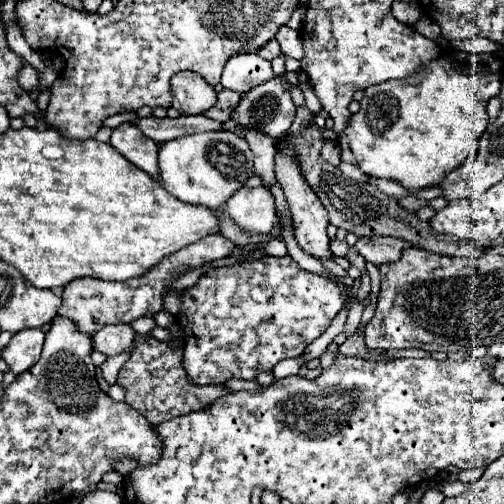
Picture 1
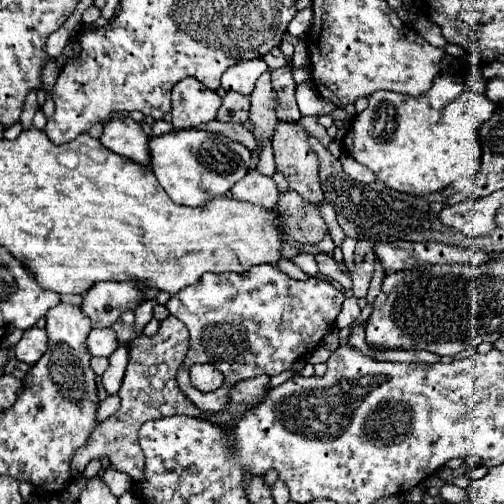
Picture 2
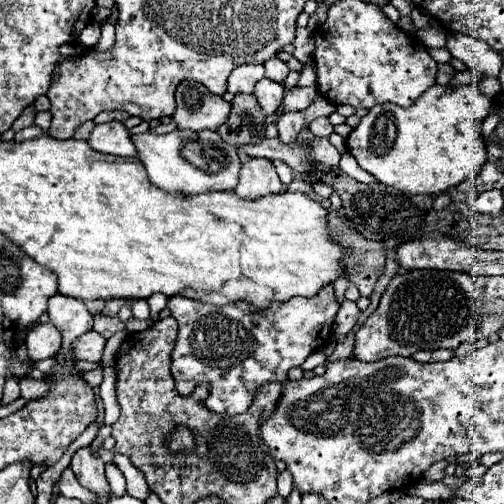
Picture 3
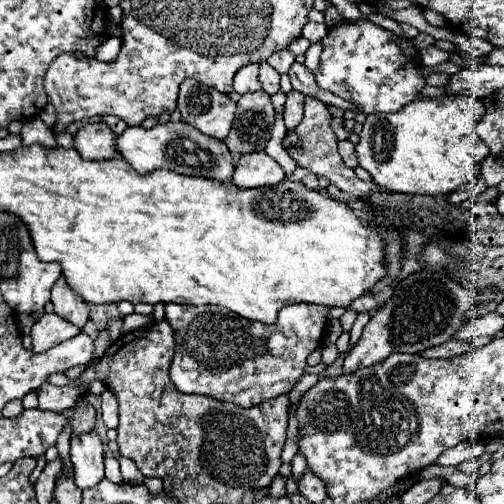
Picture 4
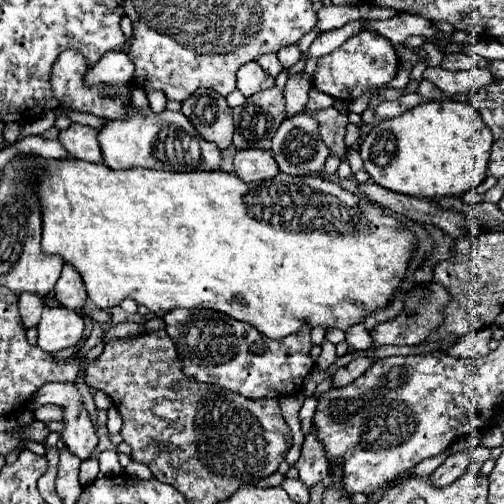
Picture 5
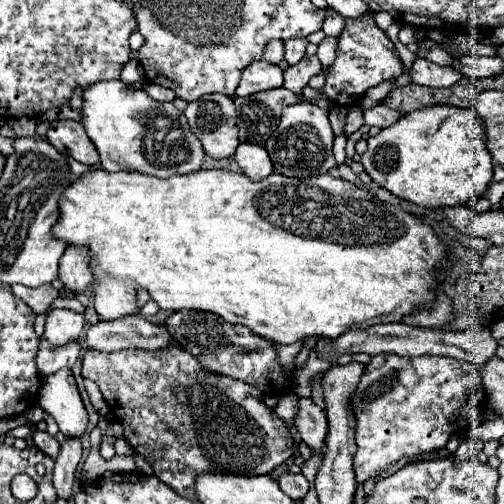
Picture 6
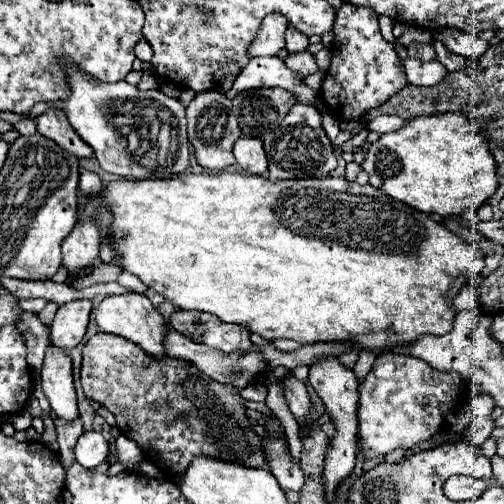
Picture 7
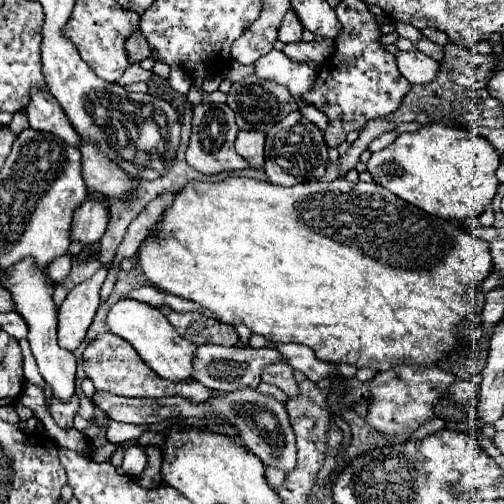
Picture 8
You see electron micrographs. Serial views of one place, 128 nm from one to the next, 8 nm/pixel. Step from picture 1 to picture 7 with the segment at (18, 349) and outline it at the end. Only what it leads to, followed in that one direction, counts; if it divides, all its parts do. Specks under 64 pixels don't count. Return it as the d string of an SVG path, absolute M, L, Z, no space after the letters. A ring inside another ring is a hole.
M76 300L76 302L60 306L50 326L52 344L66 352L72 350L86 334L90 310L92 310L90 300Z

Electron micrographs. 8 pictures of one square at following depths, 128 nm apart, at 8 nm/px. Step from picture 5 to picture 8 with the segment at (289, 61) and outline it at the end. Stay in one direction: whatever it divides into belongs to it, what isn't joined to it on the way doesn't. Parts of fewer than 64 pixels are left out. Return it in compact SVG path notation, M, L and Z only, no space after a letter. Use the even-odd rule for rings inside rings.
M288 10L288 14L282 20L280 32L278 32L278 40L284 44L298 44L302 40L302 24L300 20L296 20L296 14L292 10Z

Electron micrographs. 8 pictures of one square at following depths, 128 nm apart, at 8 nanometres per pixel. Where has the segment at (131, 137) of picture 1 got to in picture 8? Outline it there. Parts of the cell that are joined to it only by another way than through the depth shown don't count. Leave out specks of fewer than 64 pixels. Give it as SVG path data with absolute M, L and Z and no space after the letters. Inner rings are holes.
M44 90L32 92L32 100L26 106L26 114L30 120L30 128L60 136L66 144L74 148L82 146L80 136L76 136L76 130L72 128L72 124L68 124L64 110L60 108L60 104L56 104L56 100L52 100L50 92Z

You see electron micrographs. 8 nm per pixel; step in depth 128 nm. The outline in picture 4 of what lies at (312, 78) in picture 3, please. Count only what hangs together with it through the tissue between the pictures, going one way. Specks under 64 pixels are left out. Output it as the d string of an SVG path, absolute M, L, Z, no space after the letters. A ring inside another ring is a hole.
M304 96L306 100L304 100L304 120L300 122L300 126L296 126L294 128L294 132L296 132L296 136L298 136L298 144L294 144L292 148L286 148L286 152L290 154L290 158L294 158L294 162L300 166L300 168L306 168L306 170L310 170L312 174L316 174L318 178L326 178L330 184L336 184L342 192L348 192L348 194L352 194L352 196L356 196L356 198L362 198L362 196L366 196L368 192L374 192L374 190L378 190L378 186L376 184L372 184L372 182L362 182L356 174L354 174L354 170L352 168L348 168L344 162L342 162L342 158L340 158L340 154L338 154L338 148L336 148L336 136L334 136L334 132L332 132L332 128L330 128L330 112L328 112L328 108L318 100L318 98L314 98L314 96Z

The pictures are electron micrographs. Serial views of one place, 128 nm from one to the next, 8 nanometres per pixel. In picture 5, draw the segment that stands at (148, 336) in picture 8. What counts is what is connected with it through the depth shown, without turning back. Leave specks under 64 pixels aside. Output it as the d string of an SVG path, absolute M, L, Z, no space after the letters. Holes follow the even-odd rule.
M76 158L64 160L40 160L36 168L36 194L38 206L42 212L42 252L52 256L58 254L64 258L66 264L74 266L82 282L86 286L88 298L98 308L118 306L124 298L132 298L136 304L144 304L150 312L170 310L170 308L210 308L218 312L226 312L228 316L252 324L256 330L264 332L270 338L284 338L308 322L310 326L324 326L324 328L340 328L346 330L348 324L362 322L362 318L388 304L390 296L400 286L404 278L406 264L412 258L416 248L414 234L396 222L392 216L382 214L382 208L372 204L366 198L360 198L356 192L344 190L336 182L322 180L320 176L292 176L280 172L272 180L256 182L256 218L254 218L254 184L242 182L238 176L228 172L170 172L170 170L112 170L106 164L92 164Z

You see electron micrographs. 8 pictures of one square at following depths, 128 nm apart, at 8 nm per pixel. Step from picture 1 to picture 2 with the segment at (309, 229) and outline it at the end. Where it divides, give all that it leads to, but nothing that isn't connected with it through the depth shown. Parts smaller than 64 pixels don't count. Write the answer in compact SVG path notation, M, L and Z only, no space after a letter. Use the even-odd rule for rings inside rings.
M276 124L276 132L272 138L272 148L274 148L274 160L276 160L276 170L284 174L284 178L290 184L290 190L296 190L308 204L318 206L324 196L322 188L318 182L318 160L316 154L308 148L306 144L308 132L300 124Z

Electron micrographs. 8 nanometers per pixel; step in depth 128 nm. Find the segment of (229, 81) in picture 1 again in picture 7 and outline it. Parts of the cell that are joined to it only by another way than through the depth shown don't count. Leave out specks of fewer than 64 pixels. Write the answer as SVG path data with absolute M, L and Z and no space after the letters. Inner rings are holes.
M278 56L252 58L250 64L244 68L244 72L240 72L240 76L236 78L232 90L225 94L228 98L233 99L236 94L240 94L244 90L274 88L274 86L294 92L302 104L310 104L316 96L316 92L312 88L308 88L304 84L304 80L300 80L296 74L292 74L286 68L284 60L280 60Z

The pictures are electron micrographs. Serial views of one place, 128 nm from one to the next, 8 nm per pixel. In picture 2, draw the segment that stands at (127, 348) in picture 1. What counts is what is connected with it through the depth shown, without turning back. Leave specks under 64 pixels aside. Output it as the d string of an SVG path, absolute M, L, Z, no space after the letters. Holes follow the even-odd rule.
M96 328L88 336L88 350L92 356L110 356L118 348L118 336L112 328Z

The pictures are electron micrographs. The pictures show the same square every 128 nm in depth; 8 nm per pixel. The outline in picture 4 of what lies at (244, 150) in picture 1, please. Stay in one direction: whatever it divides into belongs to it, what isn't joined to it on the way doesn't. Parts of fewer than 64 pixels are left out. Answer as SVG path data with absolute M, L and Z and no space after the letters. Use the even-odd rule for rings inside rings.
M184 122L158 124L150 130L142 126L126 128L124 134L118 136L116 148L122 154L122 158L140 174L166 168L166 170L172 170L184 176L200 176L200 178L210 178L218 182L230 182L234 174L232 154L226 148L226 144L222 140L216 140L212 136L198 132L196 128ZM176 162L184 162L184 164L176 164Z

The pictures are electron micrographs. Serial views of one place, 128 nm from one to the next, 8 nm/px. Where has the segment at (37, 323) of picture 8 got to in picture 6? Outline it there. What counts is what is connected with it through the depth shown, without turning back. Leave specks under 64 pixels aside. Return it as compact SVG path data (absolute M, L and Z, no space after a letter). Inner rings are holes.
M68 368L46 376L38 392L38 404L46 410L66 438L82 438L88 426L88 414L82 404L78 386Z

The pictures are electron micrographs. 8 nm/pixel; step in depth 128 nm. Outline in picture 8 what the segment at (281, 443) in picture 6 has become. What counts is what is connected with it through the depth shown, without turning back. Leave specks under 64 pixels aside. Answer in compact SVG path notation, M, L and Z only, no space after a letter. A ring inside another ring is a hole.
M98 334L84 350L84 372L94 382L96 392L112 392L118 396L182 396L190 402L206 402L212 396L212 390L200 384L198 380L184 380L184 382L172 382L148 368L148 364L138 356L134 346L126 342L124 338L116 334Z

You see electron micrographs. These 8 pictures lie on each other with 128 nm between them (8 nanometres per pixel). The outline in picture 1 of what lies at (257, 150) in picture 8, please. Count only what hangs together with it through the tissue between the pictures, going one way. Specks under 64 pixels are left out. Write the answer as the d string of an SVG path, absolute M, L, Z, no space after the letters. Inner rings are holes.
M240 188L228 202L226 202L228 216L236 222L238 228L246 230L248 234L270 234L274 228L274 196L258 188Z

